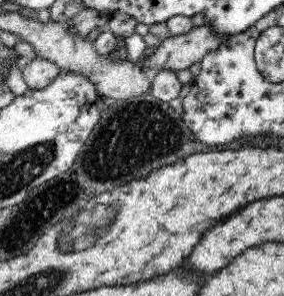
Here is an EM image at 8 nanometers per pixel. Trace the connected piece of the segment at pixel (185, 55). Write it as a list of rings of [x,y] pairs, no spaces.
[[[206,23],[186,35],[170,36],[162,40],[156,50],[146,53],[137,64],[142,71],[151,75],[162,70],[176,72],[188,69],[229,39],[229,35],[216,38],[212,31],[213,28]]]

